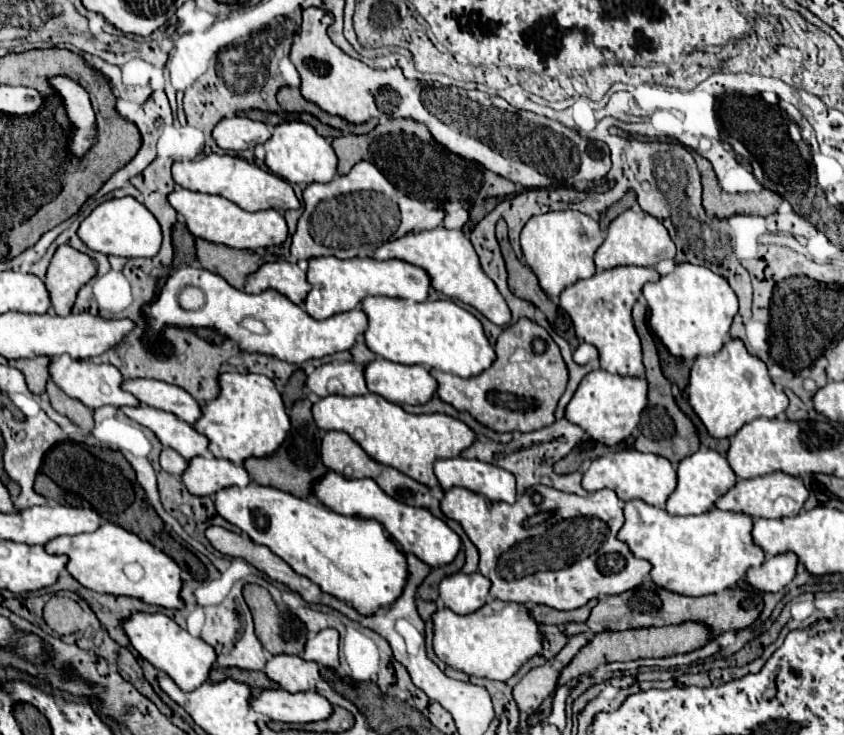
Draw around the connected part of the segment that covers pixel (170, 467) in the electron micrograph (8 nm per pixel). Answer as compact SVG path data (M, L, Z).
M166 447L160 455L160 465L164 471L168 471L172 475L182 475L182 471L186 471L186 467L188 467L188 459L178 455L174 449Z

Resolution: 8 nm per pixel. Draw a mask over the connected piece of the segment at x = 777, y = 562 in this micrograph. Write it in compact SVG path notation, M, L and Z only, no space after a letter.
M794 553L766 557L760 567L748 571L748 583L758 591L780 591L794 579L796 567L798 557Z

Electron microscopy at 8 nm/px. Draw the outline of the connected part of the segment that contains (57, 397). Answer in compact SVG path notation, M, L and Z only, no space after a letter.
M48 381L48 397L50 397L50 403L52 407L70 417L84 433L90 433L92 427L94 427L94 411L90 407L86 407L82 401L78 399L70 399L54 381Z

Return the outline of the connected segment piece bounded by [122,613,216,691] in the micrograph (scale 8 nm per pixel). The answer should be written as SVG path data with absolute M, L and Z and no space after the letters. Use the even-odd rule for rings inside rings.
M134 613L130 619L122 623L130 643L134 649L156 669L168 673L174 683L182 691L196 691L202 683L208 681L210 669L216 663L216 651L208 643L204 643L200 637L192 637L186 629L176 625L170 617L162 613Z

